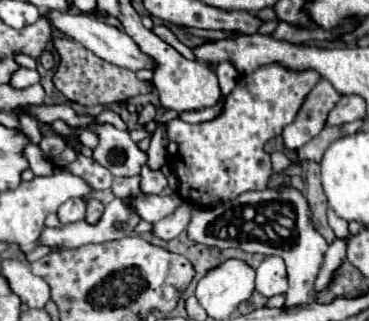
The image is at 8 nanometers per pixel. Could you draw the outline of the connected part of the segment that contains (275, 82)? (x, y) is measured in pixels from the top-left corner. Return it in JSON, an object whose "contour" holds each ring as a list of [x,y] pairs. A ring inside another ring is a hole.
{"contour":[[[278,63],[269,64],[252,72],[250,76],[242,76],[236,82],[236,88],[224,100],[224,110],[218,118],[210,122],[202,122],[202,124],[186,124],[180,118],[170,120],[166,124],[166,132],[168,132],[168,142],[166,142],[168,160],[166,162],[178,180],[180,198],[186,204],[216,208],[248,190],[264,190],[272,176],[270,154],[264,150],[264,144],[272,140],[274,136],[282,134],[284,126],[288,126],[296,118],[296,112],[302,106],[306,94],[318,84],[318,80],[320,80],[320,74],[316,70],[294,72]]]}

